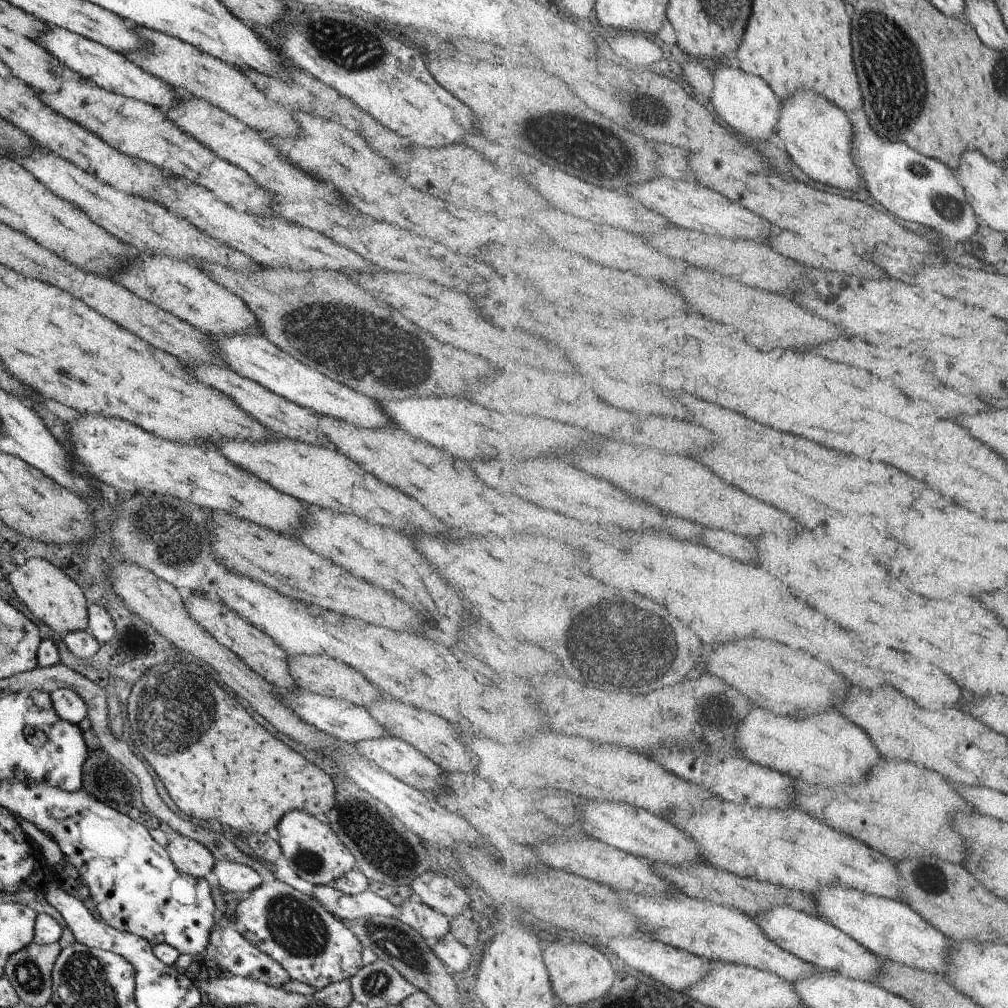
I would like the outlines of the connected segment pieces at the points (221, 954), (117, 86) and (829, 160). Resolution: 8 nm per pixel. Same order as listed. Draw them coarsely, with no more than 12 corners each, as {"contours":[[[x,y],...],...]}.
{"contours":[[[215,922],[201,956],[268,986],[290,981],[230,924]],[[46,26],[49,56],[110,93],[165,112],[178,90],[121,53]],[[801,89],[777,132],[813,180],[866,190],[847,114]]]}

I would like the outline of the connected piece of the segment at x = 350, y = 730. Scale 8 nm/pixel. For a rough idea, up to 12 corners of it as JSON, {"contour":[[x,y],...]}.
{"contour":[[301,690],[281,698],[348,744],[389,738],[364,707]]}

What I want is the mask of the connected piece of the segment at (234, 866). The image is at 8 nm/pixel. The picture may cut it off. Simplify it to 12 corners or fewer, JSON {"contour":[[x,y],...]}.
{"contour":[[221,862],[212,870],[225,892],[247,894],[261,883],[252,868]]}

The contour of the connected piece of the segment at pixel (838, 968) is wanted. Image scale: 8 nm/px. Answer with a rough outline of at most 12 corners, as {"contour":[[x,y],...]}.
{"contour":[[790,906],[755,920],[783,950],[875,983],[877,955],[825,918]]}

